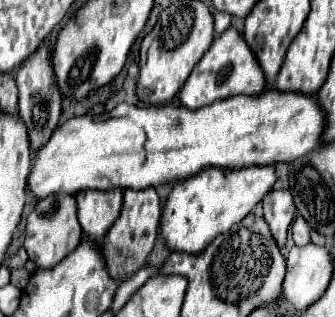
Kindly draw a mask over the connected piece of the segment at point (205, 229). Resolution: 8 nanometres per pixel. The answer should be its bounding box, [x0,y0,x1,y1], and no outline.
[159,165,277,253]

